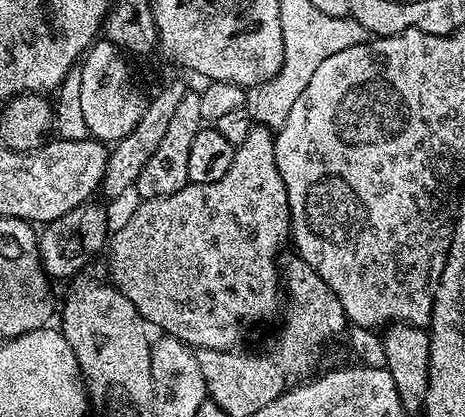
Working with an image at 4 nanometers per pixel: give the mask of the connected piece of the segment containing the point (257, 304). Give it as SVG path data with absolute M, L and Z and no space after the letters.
M253 126L250 137L246 137L244 144L236 148L234 161L230 169L226 169L226 177L222 181L213 183L188 183L178 193L163 195L157 199L145 199L139 204L141 207L125 221L124 227L115 228L110 239L110 250L108 255L108 267L112 270L110 282L113 287L126 296L130 305L138 309L138 313L144 318L144 322L153 328L161 327L159 330L166 335L172 335L176 339L182 340L193 349L218 349L219 351L231 351L239 348L240 334L244 327L252 327L255 323L264 323L267 319L272 319L276 315L276 310L280 307L280 295L282 299L282 271L276 267L276 254L280 251L280 246L290 239L292 230L292 213L288 204L288 193L286 185L282 181L282 173L278 171L278 161L276 160L276 140L273 132L267 127Z

